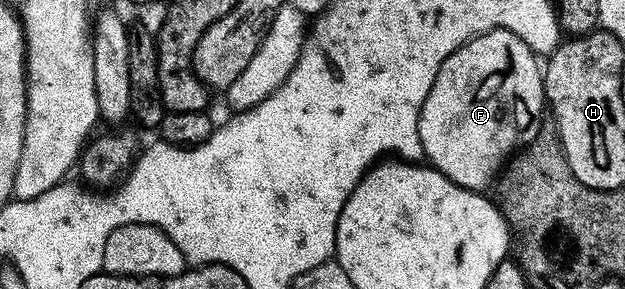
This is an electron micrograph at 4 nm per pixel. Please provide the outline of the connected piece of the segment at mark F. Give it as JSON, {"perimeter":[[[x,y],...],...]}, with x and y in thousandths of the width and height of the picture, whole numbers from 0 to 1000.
{"perimeter":[[[794,97],[787,111],[774,111],[768,125],[760,125],[757,138],[747,138],[738,166],[726,173],[726,187],[715,194],[701,242],[701,270],[694,270],[694,298],[688,298],[688,325],[682,325],[682,353],[675,353],[675,394],[669,408],[669,464],[675,478],[675,505],[678,509],[678,536],[683,564],[690,578],[701,585],[714,616],[720,616],[728,637],[741,651],[774,657],[774,647],[781,633],[786,640],[795,619],[802,585],[808,578],[814,543],[827,519],[843,505],[861,464],[864,439],[867,439],[864,398],[869,388],[872,398],[874,388],[870,270],[866,211],[861,215],[858,208],[862,208],[859,183],[851,180],[848,159],[842,159],[842,145],[835,145],[835,131],[829,131],[829,118],[822,118],[808,97]]]}

